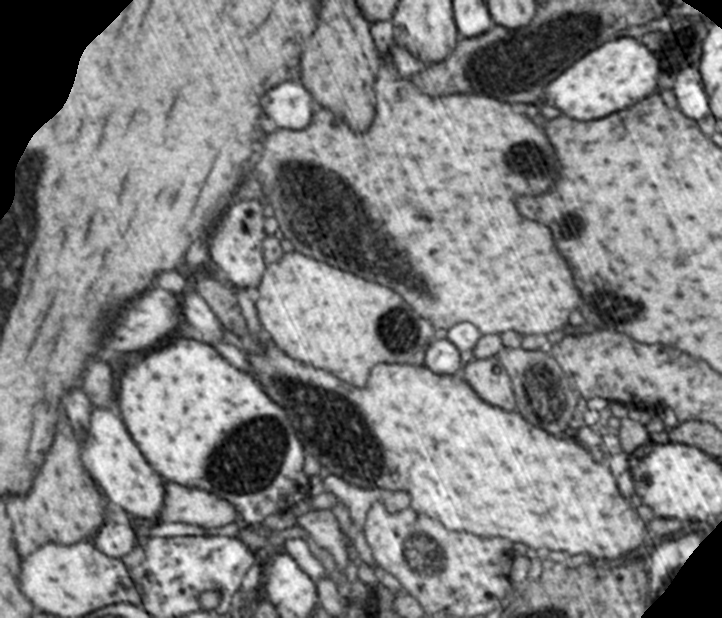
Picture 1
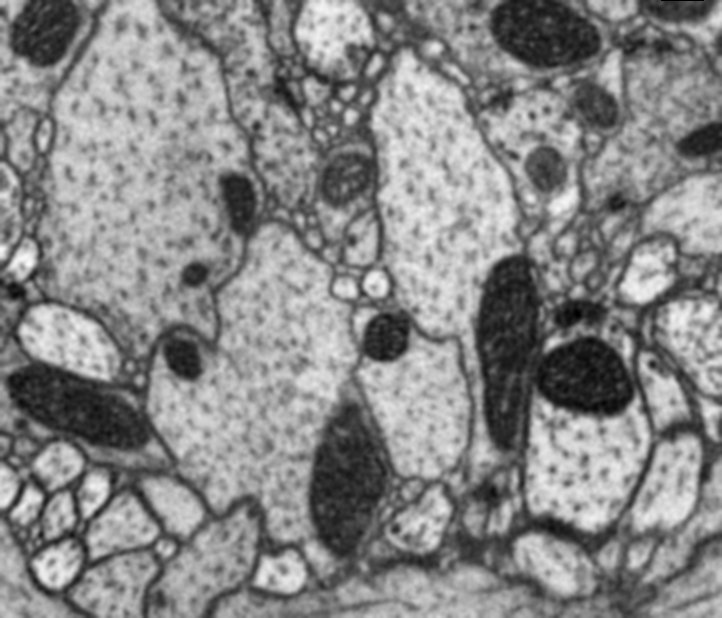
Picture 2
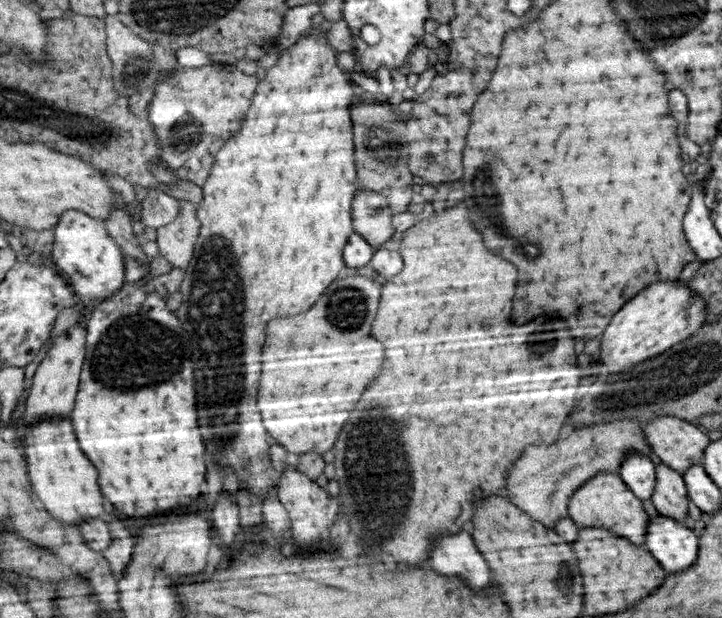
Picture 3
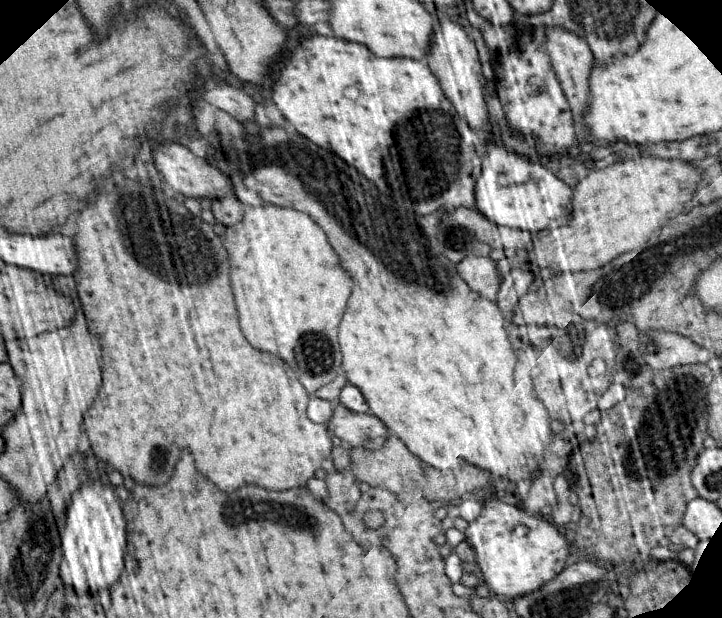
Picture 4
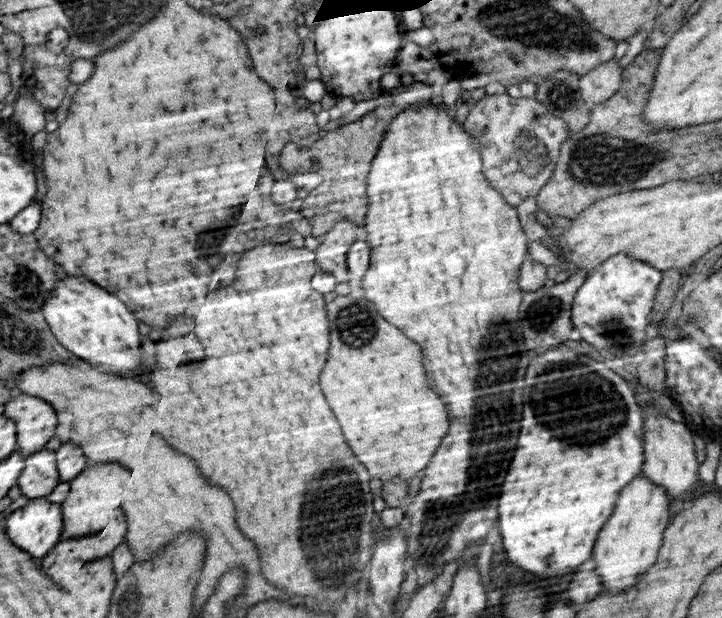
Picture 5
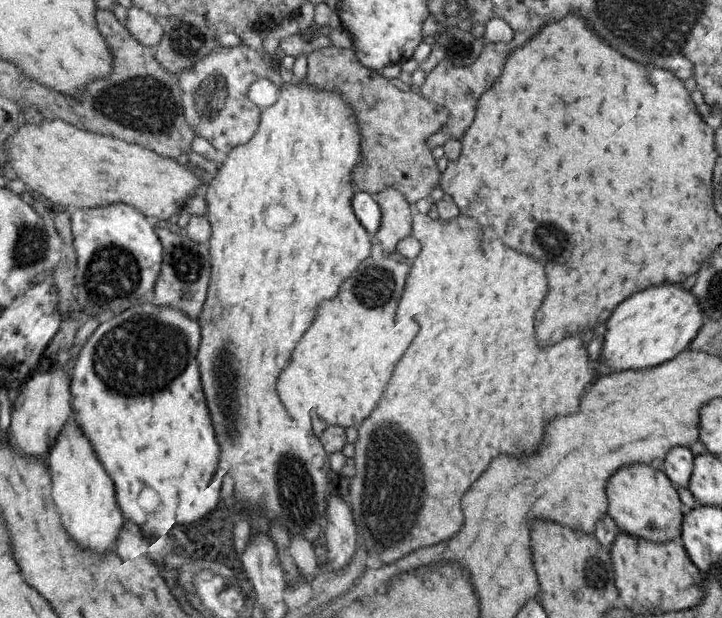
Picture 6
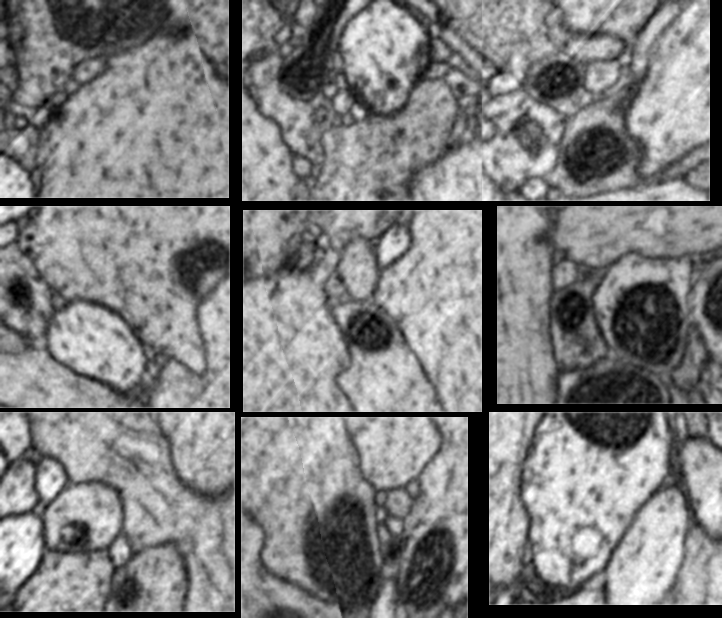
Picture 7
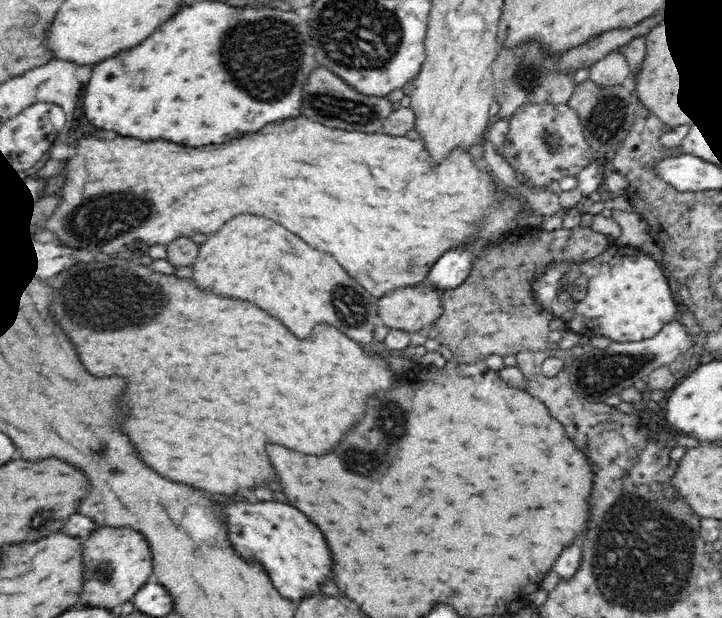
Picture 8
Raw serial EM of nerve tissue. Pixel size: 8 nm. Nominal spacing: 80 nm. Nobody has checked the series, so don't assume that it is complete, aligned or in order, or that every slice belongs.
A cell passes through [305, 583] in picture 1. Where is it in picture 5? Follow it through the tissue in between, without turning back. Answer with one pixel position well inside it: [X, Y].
[612, 309]

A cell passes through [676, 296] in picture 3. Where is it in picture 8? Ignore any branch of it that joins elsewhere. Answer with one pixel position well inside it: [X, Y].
[293, 552]

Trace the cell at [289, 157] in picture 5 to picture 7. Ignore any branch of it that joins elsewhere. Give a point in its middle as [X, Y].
[366, 173]

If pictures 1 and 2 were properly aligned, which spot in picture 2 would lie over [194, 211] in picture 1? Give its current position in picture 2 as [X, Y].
[426, 569]

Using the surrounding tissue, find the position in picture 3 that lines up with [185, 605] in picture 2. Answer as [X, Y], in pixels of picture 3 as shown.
[540, 576]

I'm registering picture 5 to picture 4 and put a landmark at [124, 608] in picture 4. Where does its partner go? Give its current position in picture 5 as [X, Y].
[59, 238]

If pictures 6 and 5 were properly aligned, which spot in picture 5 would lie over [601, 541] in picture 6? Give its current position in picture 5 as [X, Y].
[125, 581]

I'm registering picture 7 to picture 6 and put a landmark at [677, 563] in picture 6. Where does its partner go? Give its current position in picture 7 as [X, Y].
[46, 566]

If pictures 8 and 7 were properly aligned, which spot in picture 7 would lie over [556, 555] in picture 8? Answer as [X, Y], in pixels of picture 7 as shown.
[108, 84]

